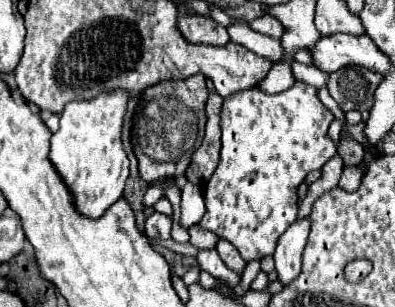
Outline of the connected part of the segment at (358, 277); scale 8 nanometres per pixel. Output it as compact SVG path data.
M353 260L345 266L345 280L347 282L361 282L371 272L369 260Z

